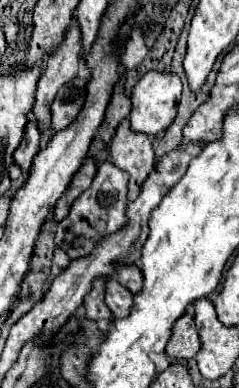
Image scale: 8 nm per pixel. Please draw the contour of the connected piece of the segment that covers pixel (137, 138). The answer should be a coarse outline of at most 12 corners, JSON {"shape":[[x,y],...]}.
{"shape":[[122,121],[110,159],[130,175],[128,199],[156,163],[150,137]]}

